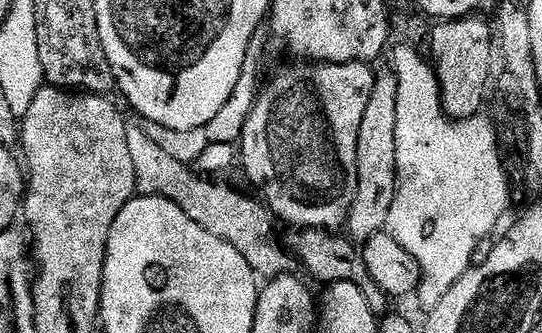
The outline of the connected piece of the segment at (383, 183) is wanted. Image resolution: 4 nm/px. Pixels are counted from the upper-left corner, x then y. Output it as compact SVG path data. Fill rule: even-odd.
M379 72L374 78L372 96L368 98L368 107L364 110L364 120L360 122L360 139L356 143L356 163L358 164L358 182L356 195L352 199L350 214L346 216L345 232L351 241L365 243L388 226L388 215L398 190L398 164L396 163L396 95L398 81L393 72Z

